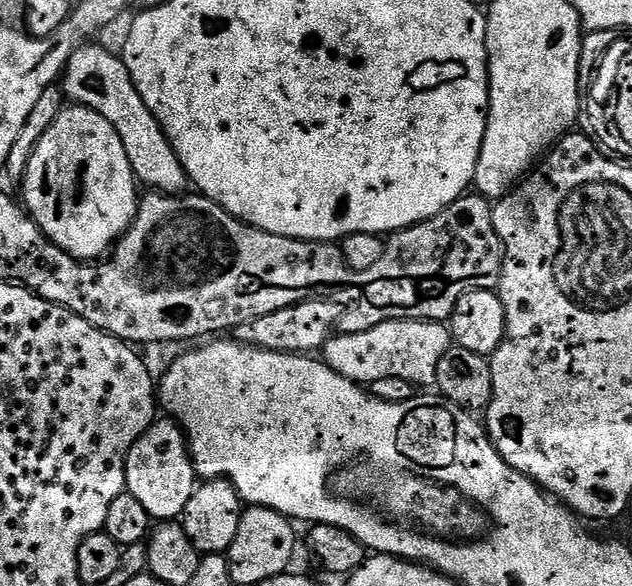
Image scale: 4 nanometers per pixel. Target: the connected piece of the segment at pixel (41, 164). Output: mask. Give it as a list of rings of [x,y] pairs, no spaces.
[[[74,104],[69,108],[63,109],[58,119],[48,128],[27,162],[24,179],[21,181],[22,194],[26,197],[24,206],[34,223],[61,250],[79,260],[98,260],[111,253],[118,239],[139,217],[140,183],[134,177],[128,152],[124,152],[124,144],[114,125],[85,106]]]

